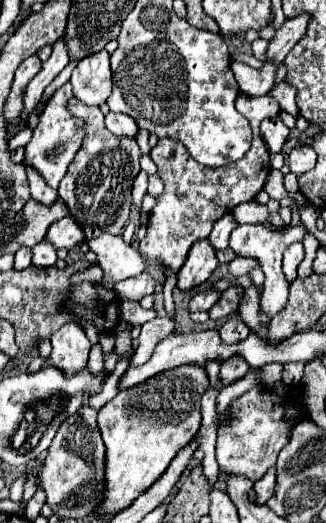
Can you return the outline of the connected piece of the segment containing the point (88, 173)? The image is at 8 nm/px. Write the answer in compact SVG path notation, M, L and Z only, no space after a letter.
M71 98L67 104L67 110L85 122L83 124L85 138L73 162L69 164L67 176L61 180L59 198L67 204L69 214L81 226L85 240L97 238L103 232L121 234L129 220L133 180L141 172L139 146L133 138L113 136L105 128L103 114L97 106L85 106L77 98Z

